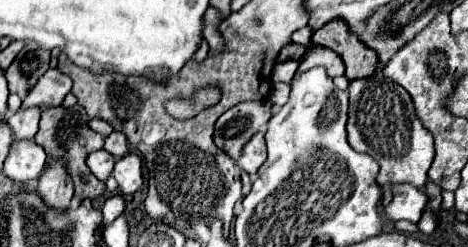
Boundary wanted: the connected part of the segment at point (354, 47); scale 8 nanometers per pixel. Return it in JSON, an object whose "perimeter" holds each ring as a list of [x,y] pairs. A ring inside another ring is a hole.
{"perimeter":[[[331,21],[329,25],[317,29],[317,33],[313,33],[313,43],[341,55],[347,67],[345,77],[349,81],[371,77],[379,67],[377,53],[365,47],[357,35],[349,33],[349,29],[345,29],[345,21]]]}

